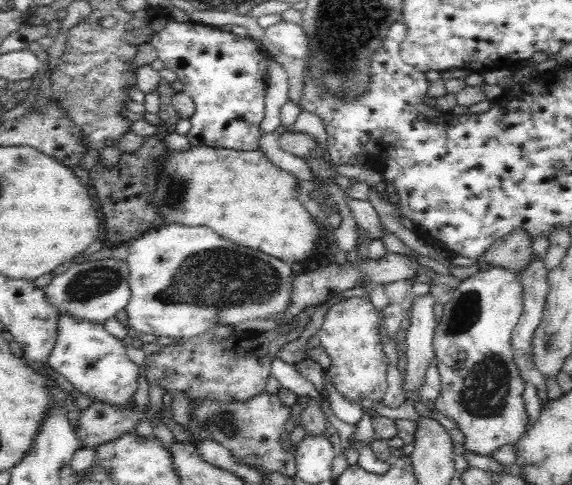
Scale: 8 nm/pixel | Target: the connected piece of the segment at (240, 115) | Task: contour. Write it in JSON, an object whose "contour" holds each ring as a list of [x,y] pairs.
{"contour":[[[169,21],[148,41],[156,50],[164,67],[175,71],[183,83],[183,93],[193,99],[193,115],[189,117],[191,128],[185,136],[192,146],[209,146],[215,149],[256,150],[263,135],[261,122],[265,117],[265,96],[268,88],[267,51],[257,40],[229,31],[226,27],[199,25],[195,21]]]}

